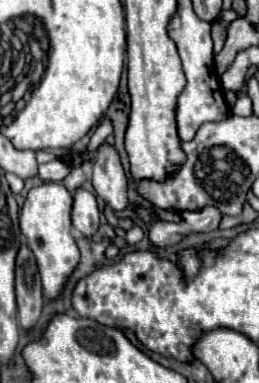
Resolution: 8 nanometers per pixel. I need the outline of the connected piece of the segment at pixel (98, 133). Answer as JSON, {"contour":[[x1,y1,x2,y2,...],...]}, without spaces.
{"contour":[[102,119,100,125,96,127,96,131,94,131,92,137,90,137,90,145,88,145,88,149,90,149,90,151,98,149,98,145,100,145,108,135,112,135,112,131,114,131,114,127,112,127,112,119]]}

